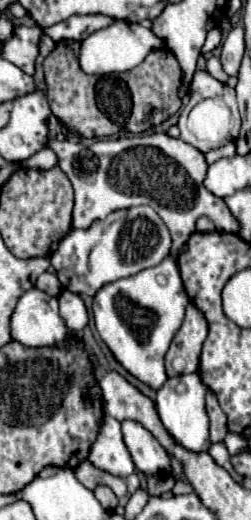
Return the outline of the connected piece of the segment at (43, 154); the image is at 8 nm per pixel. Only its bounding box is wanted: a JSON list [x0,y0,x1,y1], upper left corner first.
[25,148,57,170]

